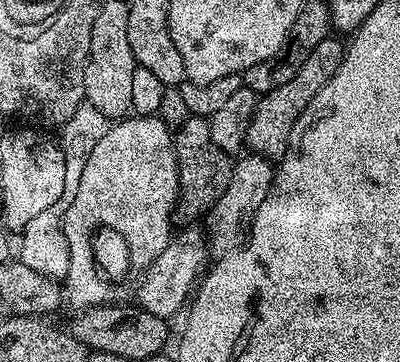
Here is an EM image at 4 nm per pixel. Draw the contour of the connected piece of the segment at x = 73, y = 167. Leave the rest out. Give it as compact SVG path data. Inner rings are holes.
M85 103L78 108L76 115L72 115L72 119L68 119L66 124L61 126L60 144L64 155L64 191L60 195L60 199L56 199L56 203L52 203L52 207L40 211L40 215L36 215L36 219L32 219L32 223L28 223L20 230L22 242L16 245L17 260L32 267L32 271L38 271L40 275L48 275L55 279L65 279L68 275L70 252L65 232L62 230L62 216L65 214L66 205L72 203L75 185L80 183L80 175L92 147L96 147L96 143L100 143L100 139L104 139L104 135L110 130L110 127L111 122L100 110L93 109L92 106Z

